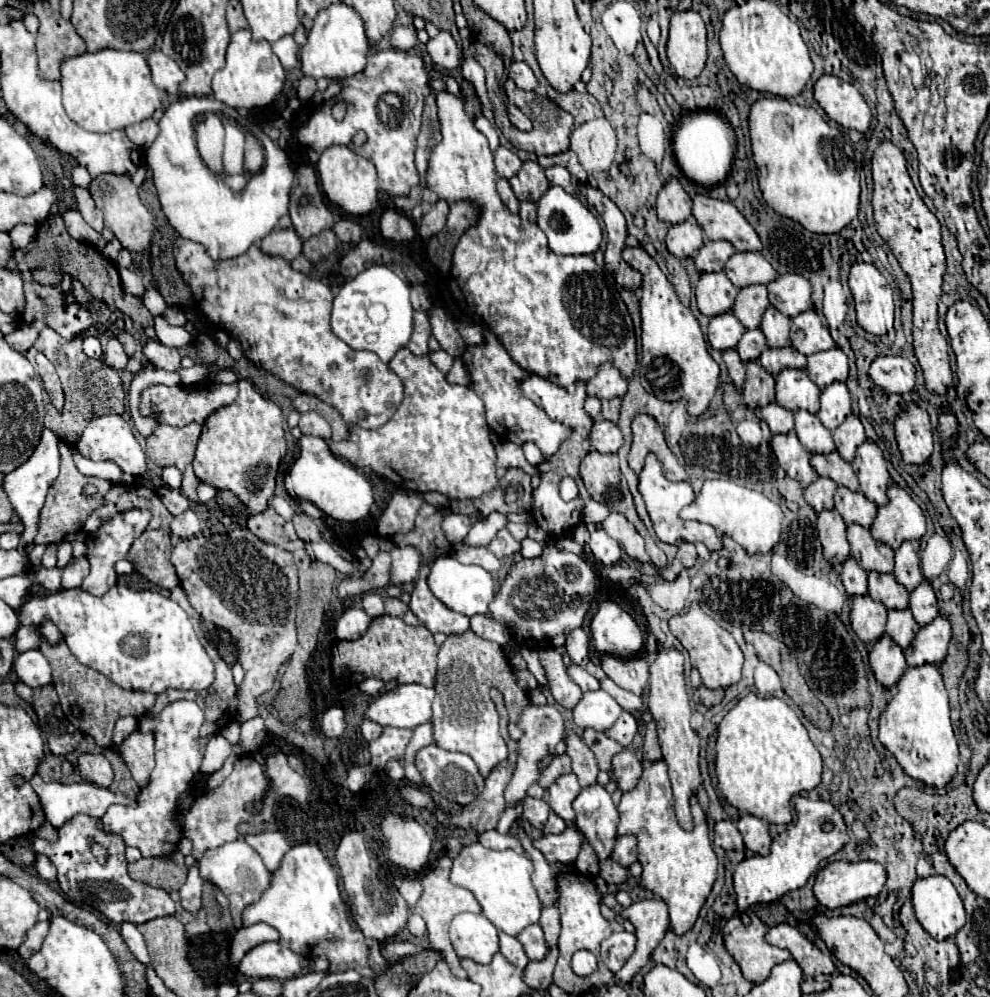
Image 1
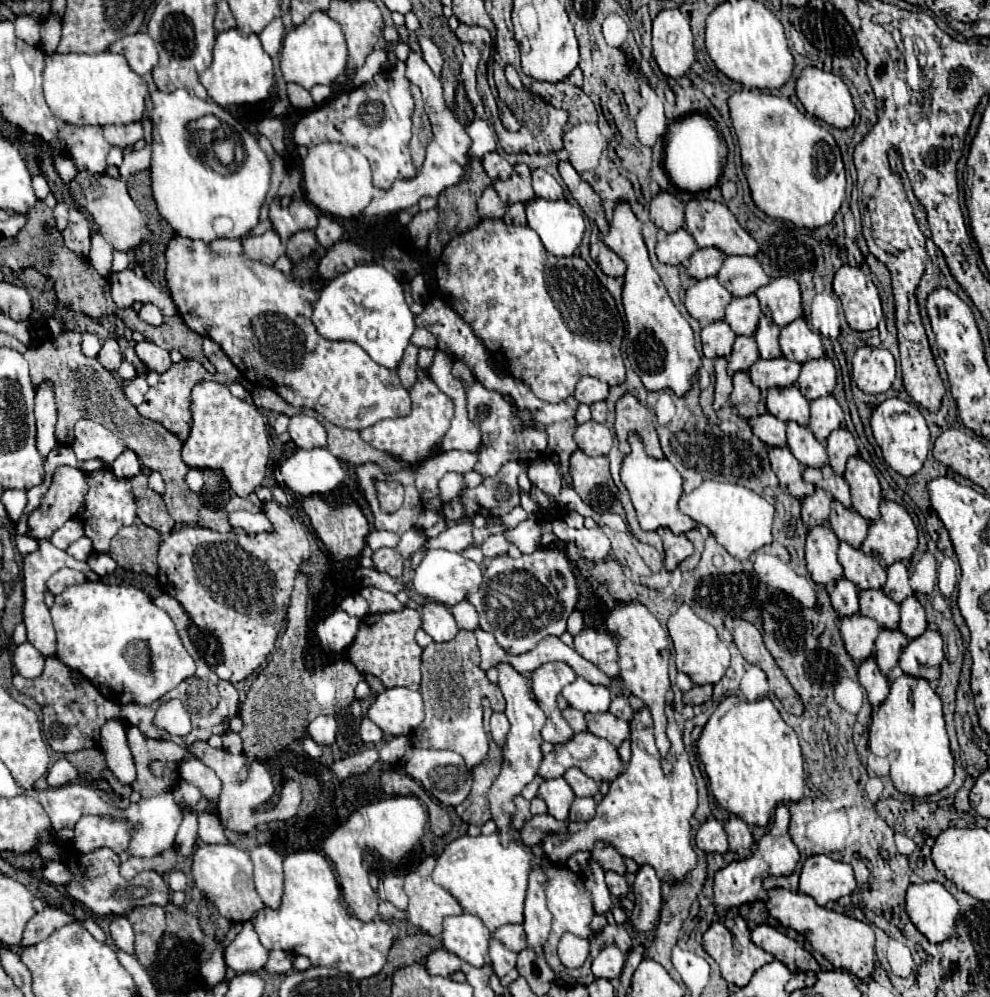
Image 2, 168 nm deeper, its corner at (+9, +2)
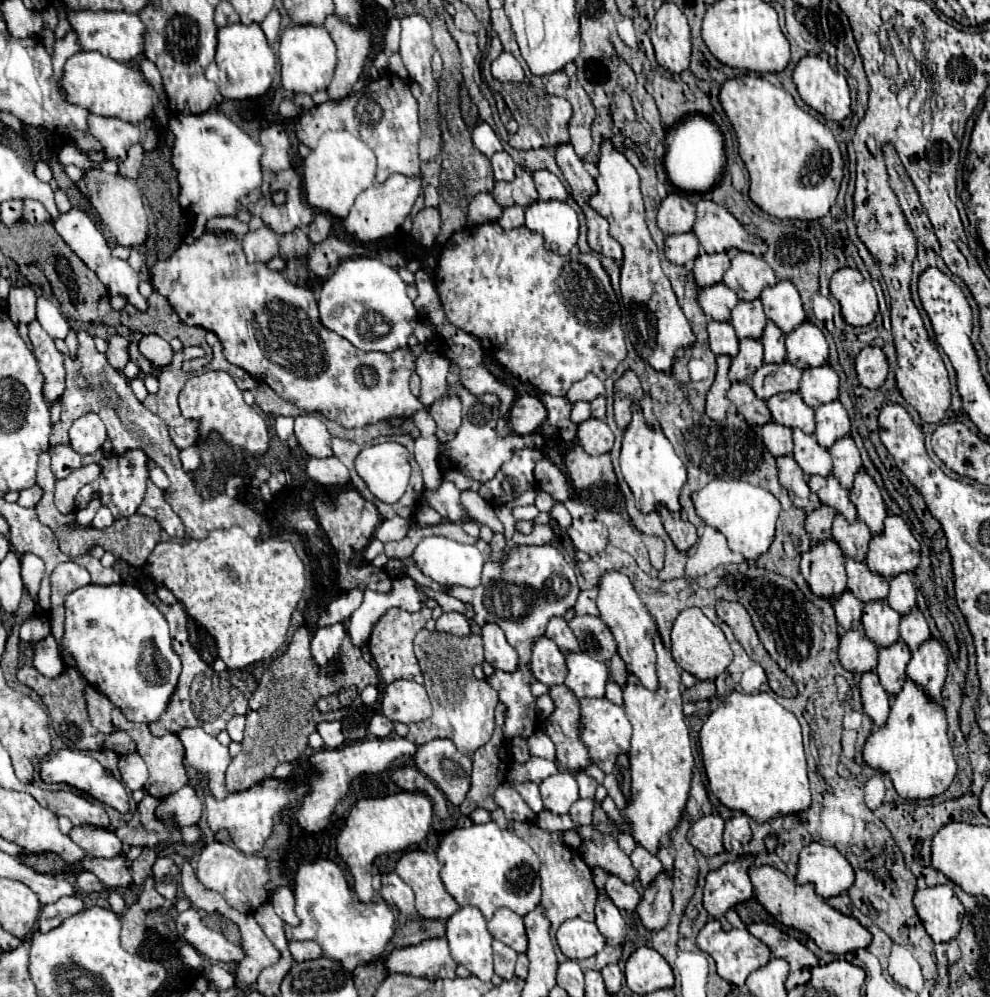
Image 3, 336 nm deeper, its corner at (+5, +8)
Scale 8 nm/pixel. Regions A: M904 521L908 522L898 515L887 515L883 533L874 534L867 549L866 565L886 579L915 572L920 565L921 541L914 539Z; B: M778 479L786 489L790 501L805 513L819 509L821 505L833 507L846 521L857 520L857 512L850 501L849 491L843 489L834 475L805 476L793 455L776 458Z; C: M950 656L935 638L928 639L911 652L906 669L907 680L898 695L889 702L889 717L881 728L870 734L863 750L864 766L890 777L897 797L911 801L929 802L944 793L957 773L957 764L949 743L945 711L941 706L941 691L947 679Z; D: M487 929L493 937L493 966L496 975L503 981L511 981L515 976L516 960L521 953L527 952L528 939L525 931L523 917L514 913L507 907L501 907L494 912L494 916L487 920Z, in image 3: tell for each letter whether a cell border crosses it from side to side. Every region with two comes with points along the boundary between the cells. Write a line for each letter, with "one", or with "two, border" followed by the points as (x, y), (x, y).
A: one
B: two, border (808, 477), (806, 481), (809, 489), (821, 504)
C: two, border (907, 679), (909, 678), (927, 696), (939, 703)
D: two, border (493, 940), (501, 940), (519, 953)

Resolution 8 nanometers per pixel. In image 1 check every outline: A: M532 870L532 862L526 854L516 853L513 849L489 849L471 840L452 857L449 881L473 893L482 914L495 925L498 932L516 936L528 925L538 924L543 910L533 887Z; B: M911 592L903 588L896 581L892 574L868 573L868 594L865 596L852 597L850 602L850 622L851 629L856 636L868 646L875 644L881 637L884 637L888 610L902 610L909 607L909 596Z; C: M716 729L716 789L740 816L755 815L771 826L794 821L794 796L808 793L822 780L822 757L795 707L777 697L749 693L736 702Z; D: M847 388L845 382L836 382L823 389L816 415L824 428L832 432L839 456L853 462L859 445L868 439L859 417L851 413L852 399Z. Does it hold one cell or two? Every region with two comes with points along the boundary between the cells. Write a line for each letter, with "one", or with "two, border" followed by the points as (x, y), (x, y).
A: one
B: two, border (868, 593), (874, 600), (878, 600), (888, 609)
C: one
D: two, border (852, 414), (842, 423), (833, 432)

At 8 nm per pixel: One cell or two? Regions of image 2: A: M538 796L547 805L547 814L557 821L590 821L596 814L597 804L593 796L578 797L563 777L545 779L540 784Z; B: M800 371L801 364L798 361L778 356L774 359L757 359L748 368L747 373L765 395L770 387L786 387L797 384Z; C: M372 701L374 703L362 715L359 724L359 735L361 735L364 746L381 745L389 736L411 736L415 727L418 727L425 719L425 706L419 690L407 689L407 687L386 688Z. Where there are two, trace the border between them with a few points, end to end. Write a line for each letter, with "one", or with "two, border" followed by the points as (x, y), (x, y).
A: two, border (577, 796), (569, 804), (567, 821)
B: one
C: two, border (364, 714), (376, 725), (386, 737)

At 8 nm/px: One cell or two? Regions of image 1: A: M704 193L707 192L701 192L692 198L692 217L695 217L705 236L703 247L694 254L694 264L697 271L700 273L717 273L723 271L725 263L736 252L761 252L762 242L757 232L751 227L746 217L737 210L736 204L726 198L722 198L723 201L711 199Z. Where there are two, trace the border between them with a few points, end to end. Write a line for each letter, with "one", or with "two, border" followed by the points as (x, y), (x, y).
A: two, border (705, 238), (707, 237), (710, 240), (724, 239), (736, 251)

